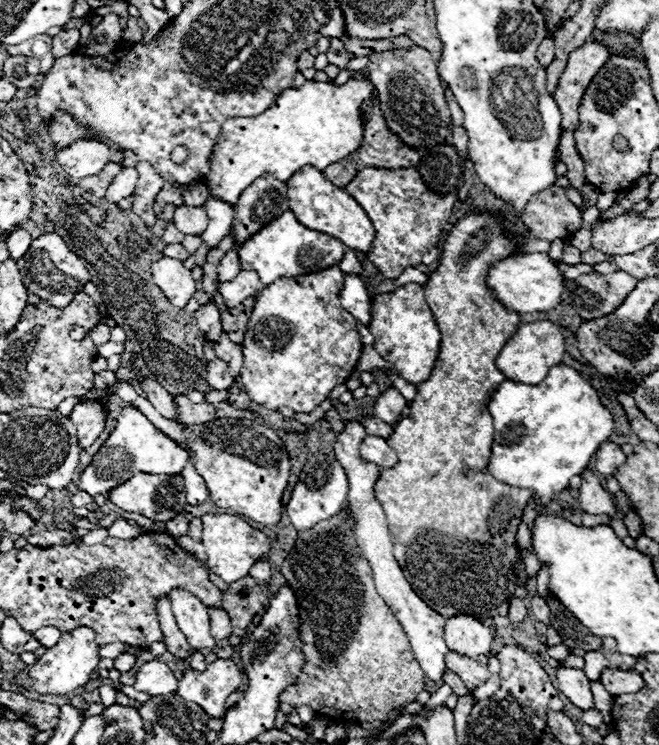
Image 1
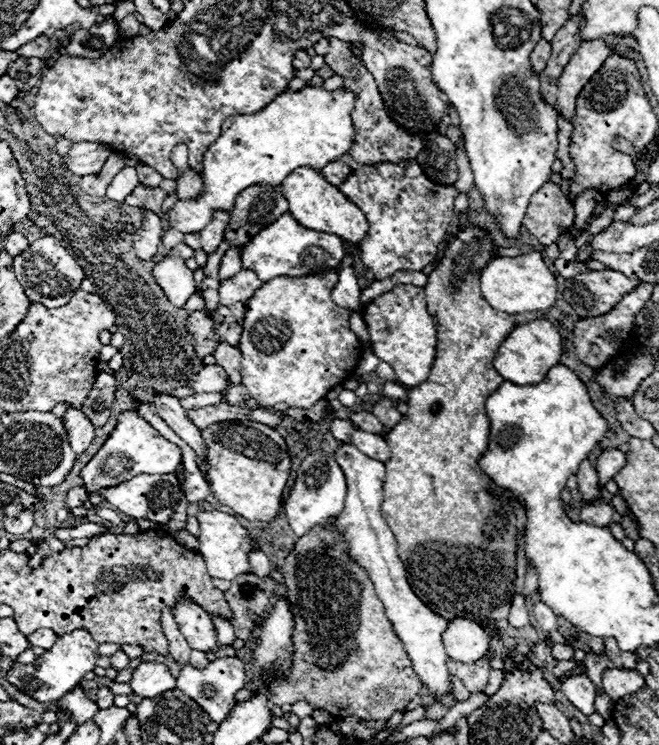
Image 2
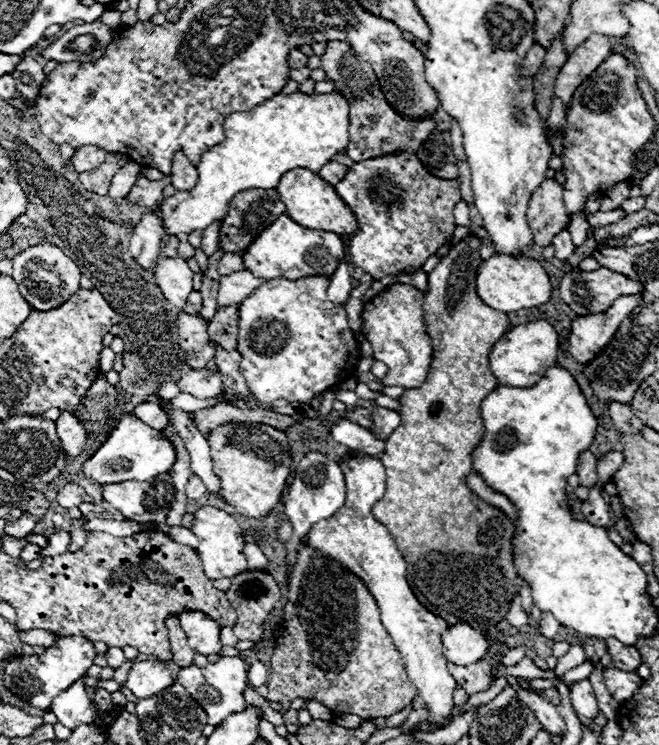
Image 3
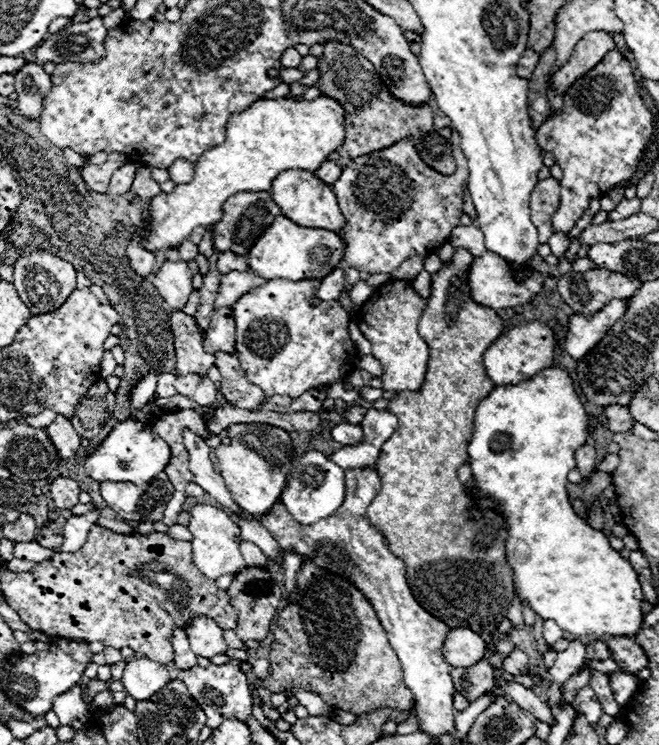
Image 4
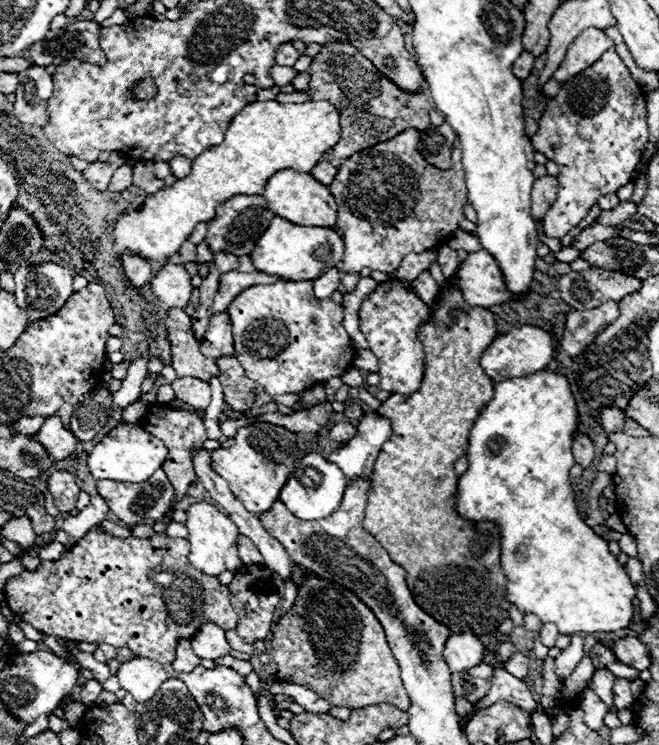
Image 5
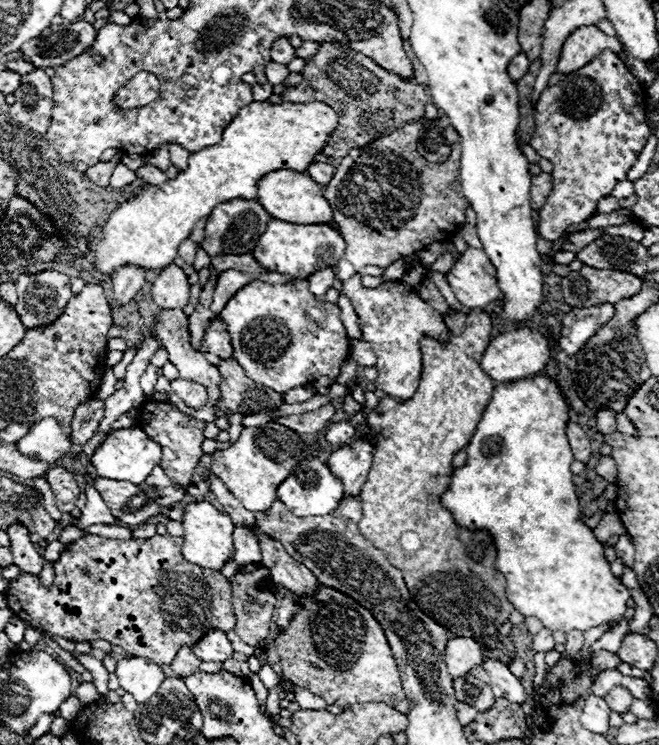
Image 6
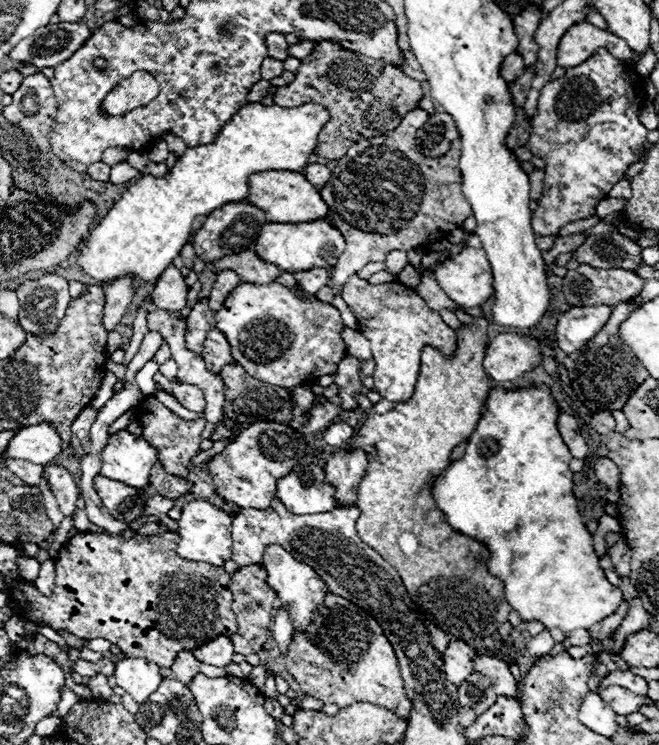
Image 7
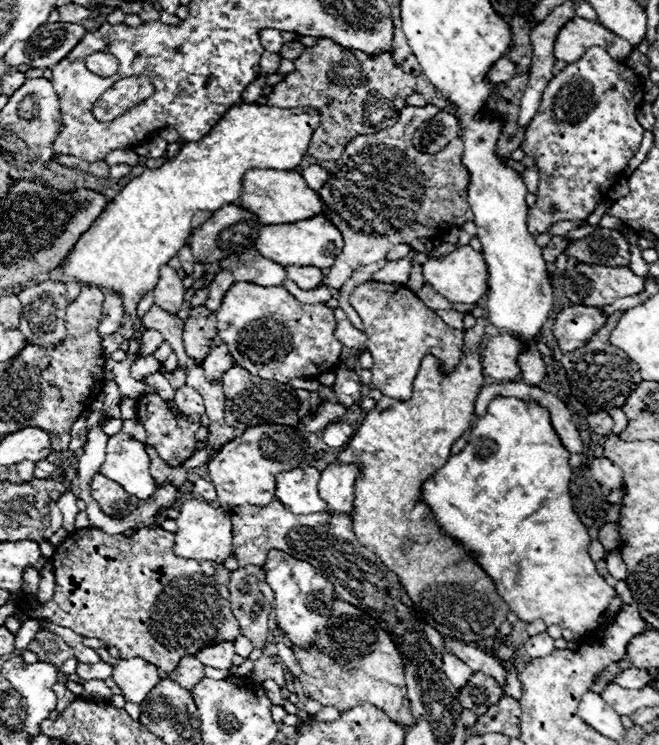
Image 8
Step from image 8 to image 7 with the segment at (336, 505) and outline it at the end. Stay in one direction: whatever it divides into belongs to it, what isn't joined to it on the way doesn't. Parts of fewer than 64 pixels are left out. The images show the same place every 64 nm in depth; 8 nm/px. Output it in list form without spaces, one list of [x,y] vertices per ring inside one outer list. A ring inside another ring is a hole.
[[[360,448],[338,452],[326,462],[324,472],[326,482],[336,486],[338,506],[354,504],[358,486],[366,474],[366,452]]]

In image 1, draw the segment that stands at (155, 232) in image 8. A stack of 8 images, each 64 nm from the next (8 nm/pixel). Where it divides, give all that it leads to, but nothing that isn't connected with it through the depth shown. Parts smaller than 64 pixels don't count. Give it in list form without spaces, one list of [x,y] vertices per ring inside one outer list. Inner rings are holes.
[[[358,74],[340,86],[332,80],[306,80],[300,88],[282,92],[260,116],[226,120],[210,158],[212,168],[206,178],[206,188],[212,196],[236,204],[240,194],[264,172],[272,172],[278,180],[286,182],[306,164],[324,170],[350,156],[360,148],[364,138],[360,104],[370,98],[374,90],[374,84],[364,74]],[[180,206],[174,210],[172,222],[182,234],[200,236],[208,226],[208,214],[202,206]]]

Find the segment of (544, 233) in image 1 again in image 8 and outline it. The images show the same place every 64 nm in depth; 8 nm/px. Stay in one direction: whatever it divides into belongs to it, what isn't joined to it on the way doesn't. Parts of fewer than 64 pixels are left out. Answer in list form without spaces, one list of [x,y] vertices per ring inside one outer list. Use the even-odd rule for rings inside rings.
[[[532,166],[532,168],[526,168],[526,170],[522,172],[522,178],[524,178],[526,186],[528,186],[528,192],[536,194],[536,192],[538,192],[538,178],[540,178],[540,172],[538,172],[538,168],[536,168],[536,166]]]

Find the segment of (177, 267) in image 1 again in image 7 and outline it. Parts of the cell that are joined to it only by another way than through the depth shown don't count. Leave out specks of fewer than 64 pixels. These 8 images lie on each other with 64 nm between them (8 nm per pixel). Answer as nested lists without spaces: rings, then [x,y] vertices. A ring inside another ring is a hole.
[[[170,264],[156,280],[152,290],[152,300],[158,308],[182,310],[186,306],[186,294],[188,294],[188,286],[184,282],[184,276],[176,266]]]

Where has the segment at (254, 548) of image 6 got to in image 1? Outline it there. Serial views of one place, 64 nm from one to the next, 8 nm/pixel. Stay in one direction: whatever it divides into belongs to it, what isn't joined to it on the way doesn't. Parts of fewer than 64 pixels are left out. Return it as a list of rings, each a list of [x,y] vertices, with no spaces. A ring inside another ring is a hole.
[[[261,559],[258,564],[250,570],[249,575],[255,579],[260,586],[267,585],[271,579],[271,567],[266,559]]]

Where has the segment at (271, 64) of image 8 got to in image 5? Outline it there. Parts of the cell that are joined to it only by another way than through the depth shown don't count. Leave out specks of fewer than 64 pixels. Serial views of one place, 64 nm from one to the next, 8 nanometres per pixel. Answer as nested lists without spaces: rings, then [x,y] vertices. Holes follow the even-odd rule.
[[[276,64],[276,66],[272,66],[270,76],[272,76],[276,86],[286,86],[286,84],[290,84],[298,76],[298,72],[294,68],[284,68],[284,66]]]

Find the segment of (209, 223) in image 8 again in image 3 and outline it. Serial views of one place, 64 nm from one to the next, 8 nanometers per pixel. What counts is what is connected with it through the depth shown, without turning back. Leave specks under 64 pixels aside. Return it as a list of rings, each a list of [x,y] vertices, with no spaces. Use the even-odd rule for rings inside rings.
[[[244,190],[242,194],[234,196],[234,202],[230,202],[230,210],[220,226],[220,246],[224,252],[244,252],[252,240],[268,228],[280,214],[286,212],[284,202],[278,196],[278,190]]]

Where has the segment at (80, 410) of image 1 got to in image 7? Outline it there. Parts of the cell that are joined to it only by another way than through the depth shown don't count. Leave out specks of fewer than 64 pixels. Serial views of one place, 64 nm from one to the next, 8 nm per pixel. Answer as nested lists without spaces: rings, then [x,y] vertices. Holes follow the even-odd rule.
[[[50,422],[22,428],[8,444],[10,458],[30,460],[34,464],[50,464],[62,452],[62,440]]]

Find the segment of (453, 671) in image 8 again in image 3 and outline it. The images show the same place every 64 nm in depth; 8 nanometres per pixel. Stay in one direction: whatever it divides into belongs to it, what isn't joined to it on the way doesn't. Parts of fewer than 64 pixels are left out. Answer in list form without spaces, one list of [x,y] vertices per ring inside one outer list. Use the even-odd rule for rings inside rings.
[[[458,622],[442,634],[444,654],[450,662],[468,666],[482,660],[488,652],[488,642],[480,630],[474,630],[466,622]]]

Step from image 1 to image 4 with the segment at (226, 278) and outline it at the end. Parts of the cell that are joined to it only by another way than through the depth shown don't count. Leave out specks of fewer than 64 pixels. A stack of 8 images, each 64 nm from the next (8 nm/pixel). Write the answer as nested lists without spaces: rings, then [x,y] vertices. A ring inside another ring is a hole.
[[[220,254],[218,256],[218,272],[220,274],[228,274],[232,270],[250,270],[250,266],[246,264],[246,258],[238,256],[238,254]]]

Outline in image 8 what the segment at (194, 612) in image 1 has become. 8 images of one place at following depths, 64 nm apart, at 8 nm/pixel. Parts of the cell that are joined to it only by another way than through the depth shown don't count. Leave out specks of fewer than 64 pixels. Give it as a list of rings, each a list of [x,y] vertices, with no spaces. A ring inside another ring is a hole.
[[[218,642],[214,646],[208,646],[204,650],[200,650],[196,654],[196,658],[204,664],[204,666],[212,666],[212,668],[230,668],[232,666],[232,658],[234,658],[234,644],[232,642]]]

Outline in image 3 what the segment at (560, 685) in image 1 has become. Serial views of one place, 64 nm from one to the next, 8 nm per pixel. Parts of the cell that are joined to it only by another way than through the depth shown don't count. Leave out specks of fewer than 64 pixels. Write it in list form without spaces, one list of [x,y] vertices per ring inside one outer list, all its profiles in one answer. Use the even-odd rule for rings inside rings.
[[[578,680],[568,686],[570,690],[570,702],[576,714],[582,714],[586,718],[594,718],[598,714],[598,702],[592,690],[590,680]]]

